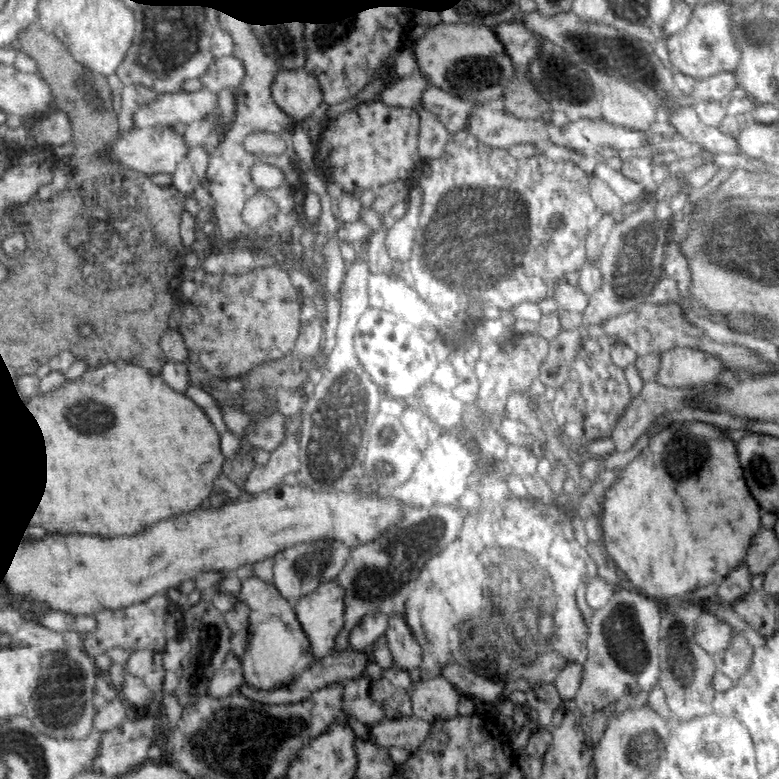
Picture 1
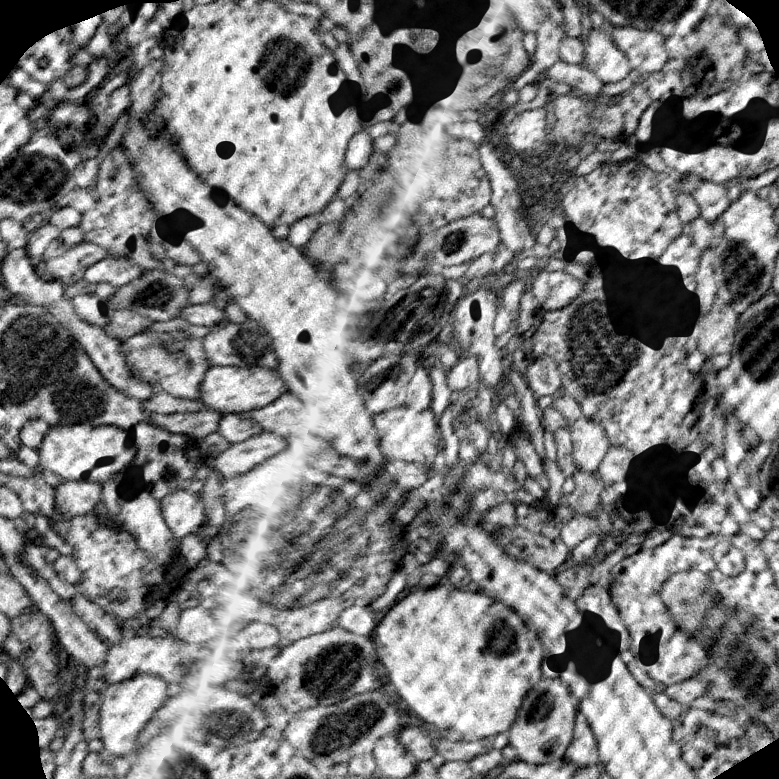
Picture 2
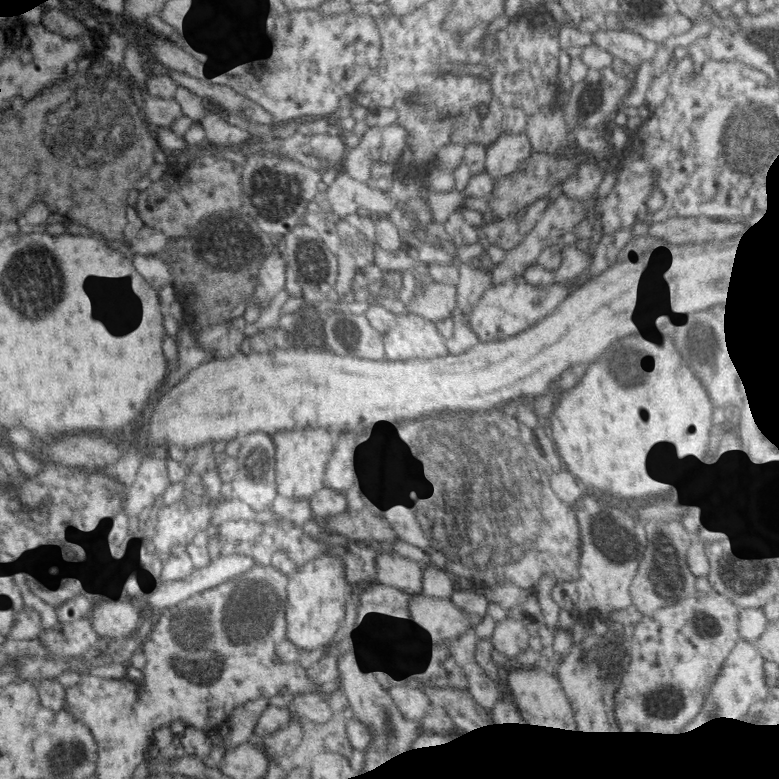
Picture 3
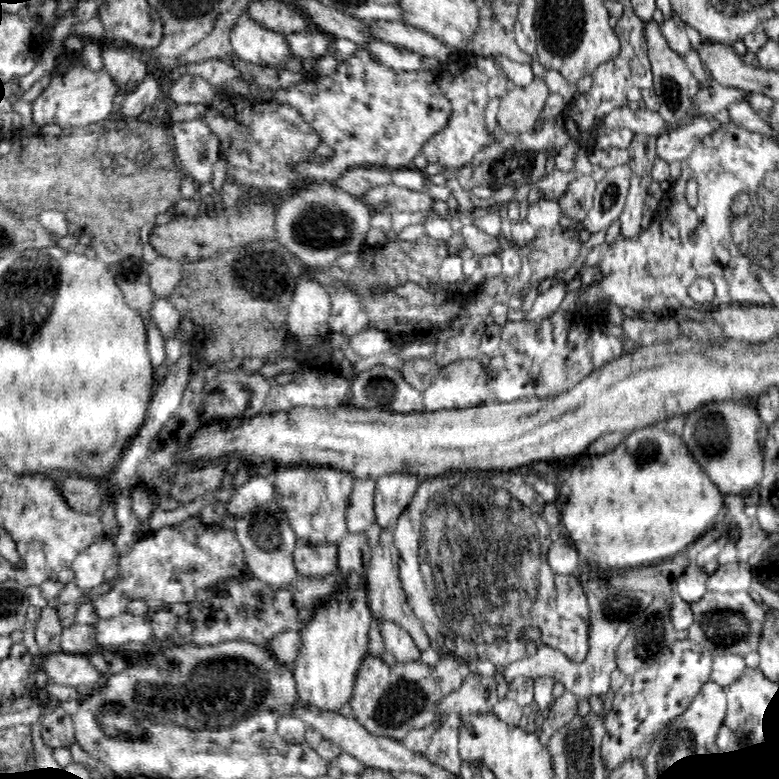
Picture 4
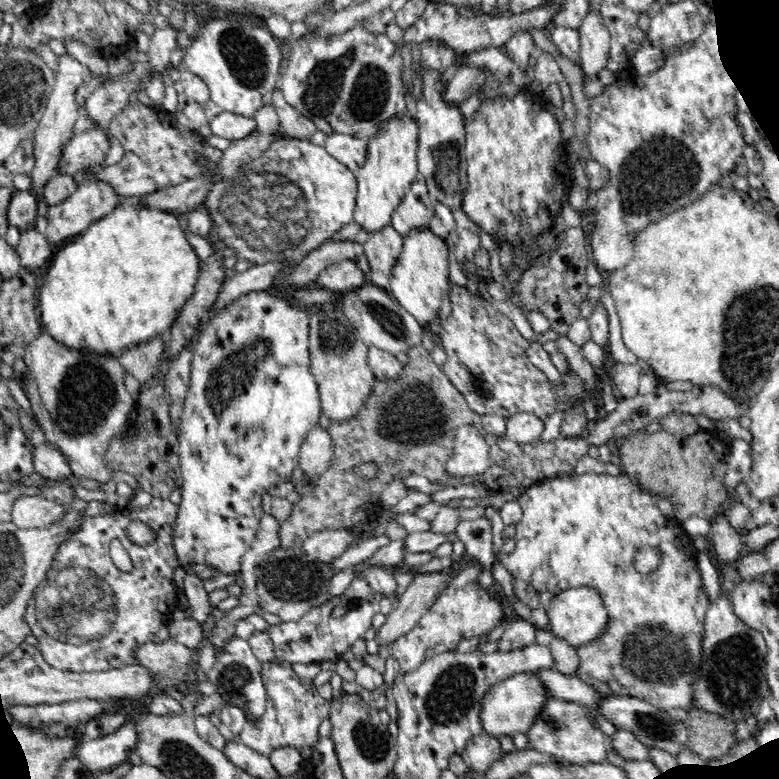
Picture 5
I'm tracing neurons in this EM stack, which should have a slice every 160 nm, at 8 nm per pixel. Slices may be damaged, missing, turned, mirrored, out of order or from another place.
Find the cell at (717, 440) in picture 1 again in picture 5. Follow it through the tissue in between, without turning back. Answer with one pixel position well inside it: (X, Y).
(125, 276)

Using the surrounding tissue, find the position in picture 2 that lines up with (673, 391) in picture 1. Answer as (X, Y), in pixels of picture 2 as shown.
(564, 601)

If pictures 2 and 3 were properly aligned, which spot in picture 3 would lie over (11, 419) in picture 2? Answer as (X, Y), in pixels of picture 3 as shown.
(251, 666)

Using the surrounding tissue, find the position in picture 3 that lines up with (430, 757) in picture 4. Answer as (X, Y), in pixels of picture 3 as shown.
(431, 677)

